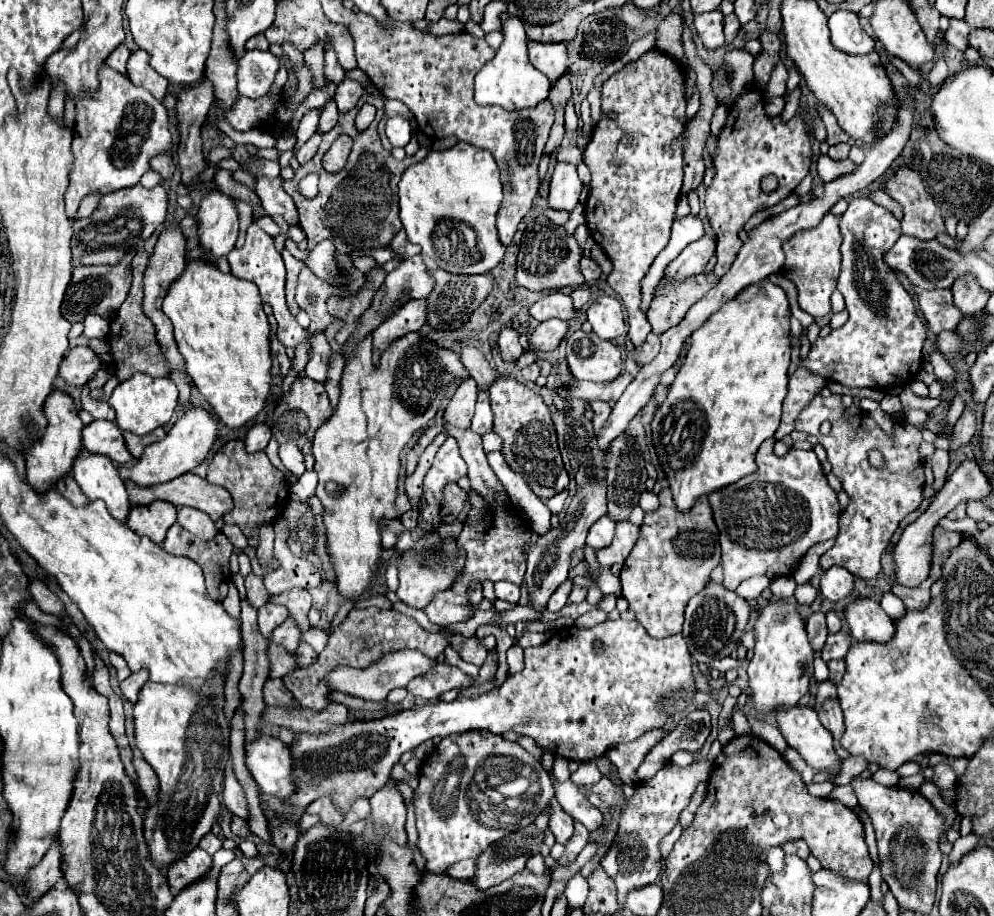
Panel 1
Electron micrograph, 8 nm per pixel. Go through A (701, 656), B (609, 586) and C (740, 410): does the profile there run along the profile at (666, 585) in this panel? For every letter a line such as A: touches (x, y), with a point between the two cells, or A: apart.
A: touches (688, 602)
B: touches (620, 584)
C: touches (676, 506)

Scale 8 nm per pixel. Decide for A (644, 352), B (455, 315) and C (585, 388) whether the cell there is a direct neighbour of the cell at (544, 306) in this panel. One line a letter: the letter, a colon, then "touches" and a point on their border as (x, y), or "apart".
A: apart
B: apart
C: apart

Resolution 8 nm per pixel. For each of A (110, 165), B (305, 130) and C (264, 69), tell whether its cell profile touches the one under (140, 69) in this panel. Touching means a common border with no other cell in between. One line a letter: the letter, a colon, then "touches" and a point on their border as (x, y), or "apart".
A: touches (142, 87)
B: apart
C: apart

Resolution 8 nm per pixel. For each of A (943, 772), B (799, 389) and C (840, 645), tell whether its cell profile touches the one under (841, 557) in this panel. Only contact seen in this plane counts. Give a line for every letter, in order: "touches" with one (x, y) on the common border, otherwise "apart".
A: apart
B: touches (802, 409)
C: apart

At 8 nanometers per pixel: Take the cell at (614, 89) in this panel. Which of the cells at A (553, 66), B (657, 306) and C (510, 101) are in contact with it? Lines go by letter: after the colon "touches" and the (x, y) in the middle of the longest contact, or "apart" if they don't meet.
A: apart
B: touches (648, 321)
C: apart

